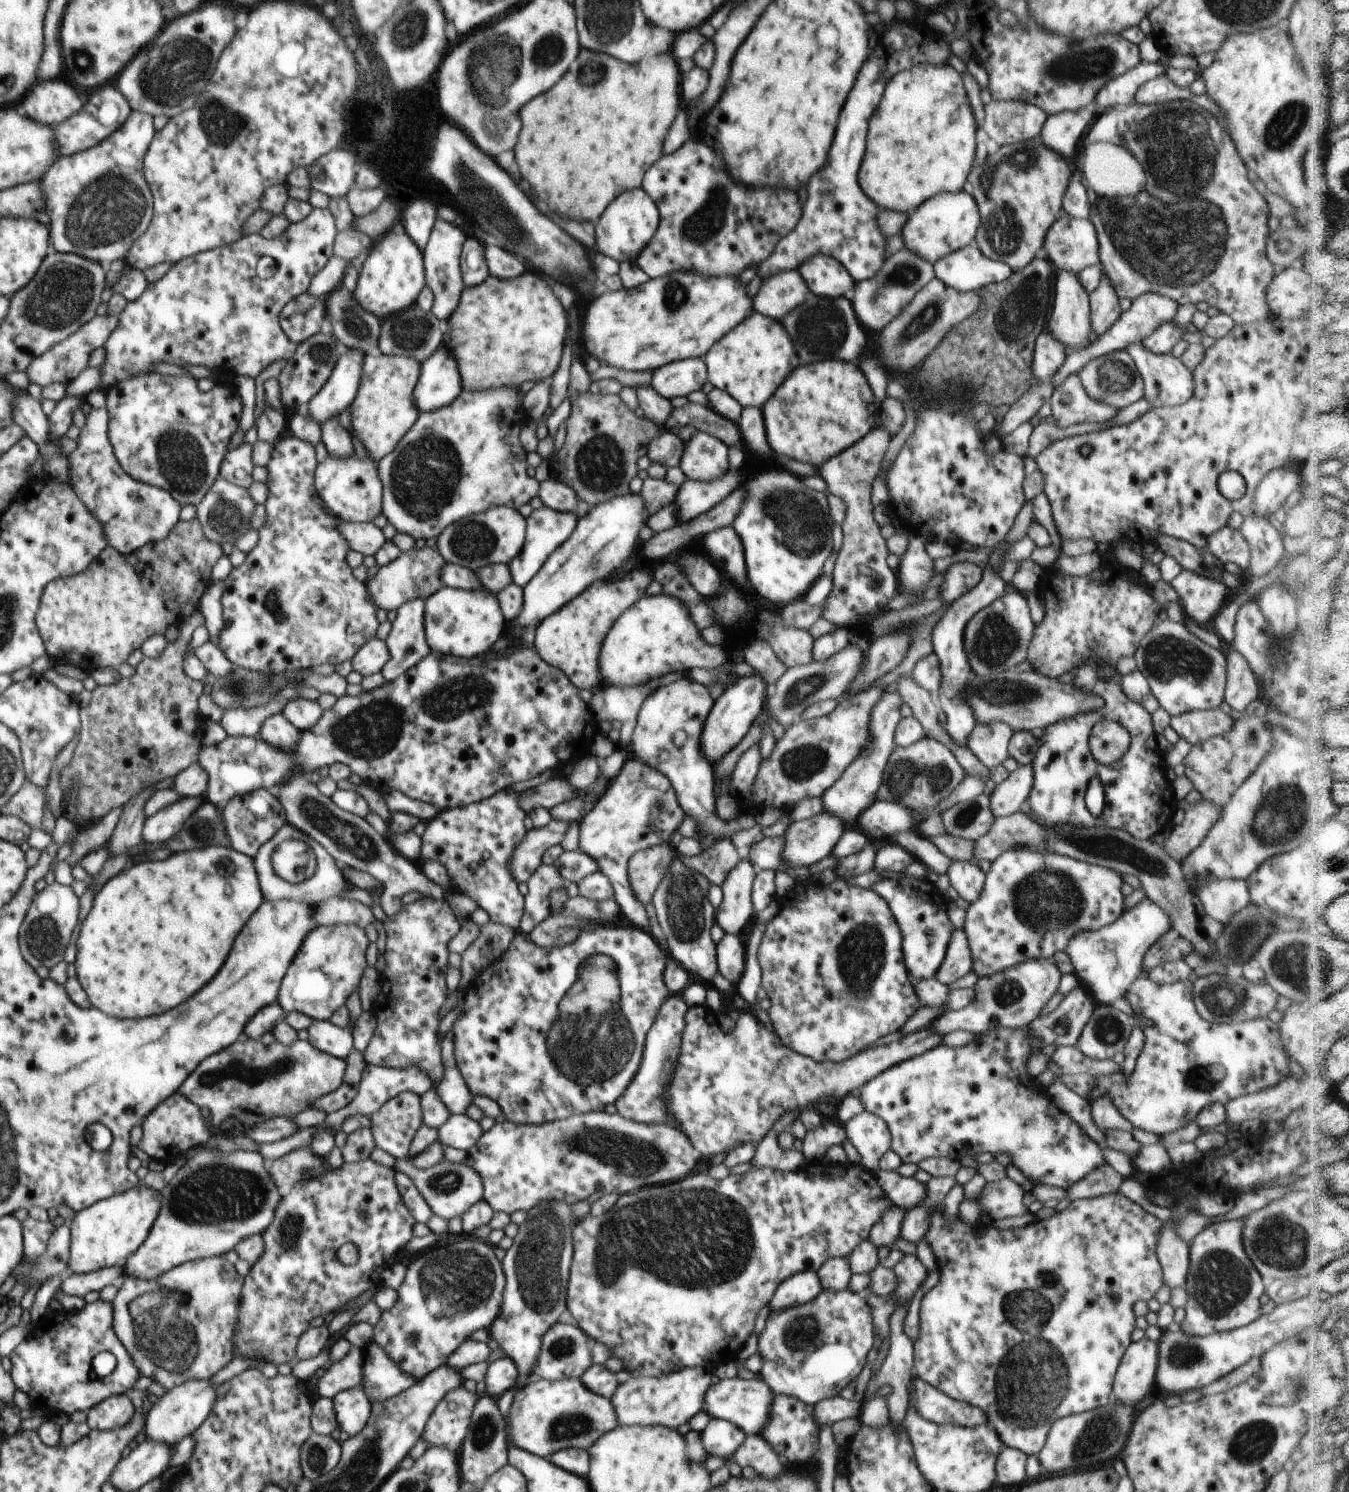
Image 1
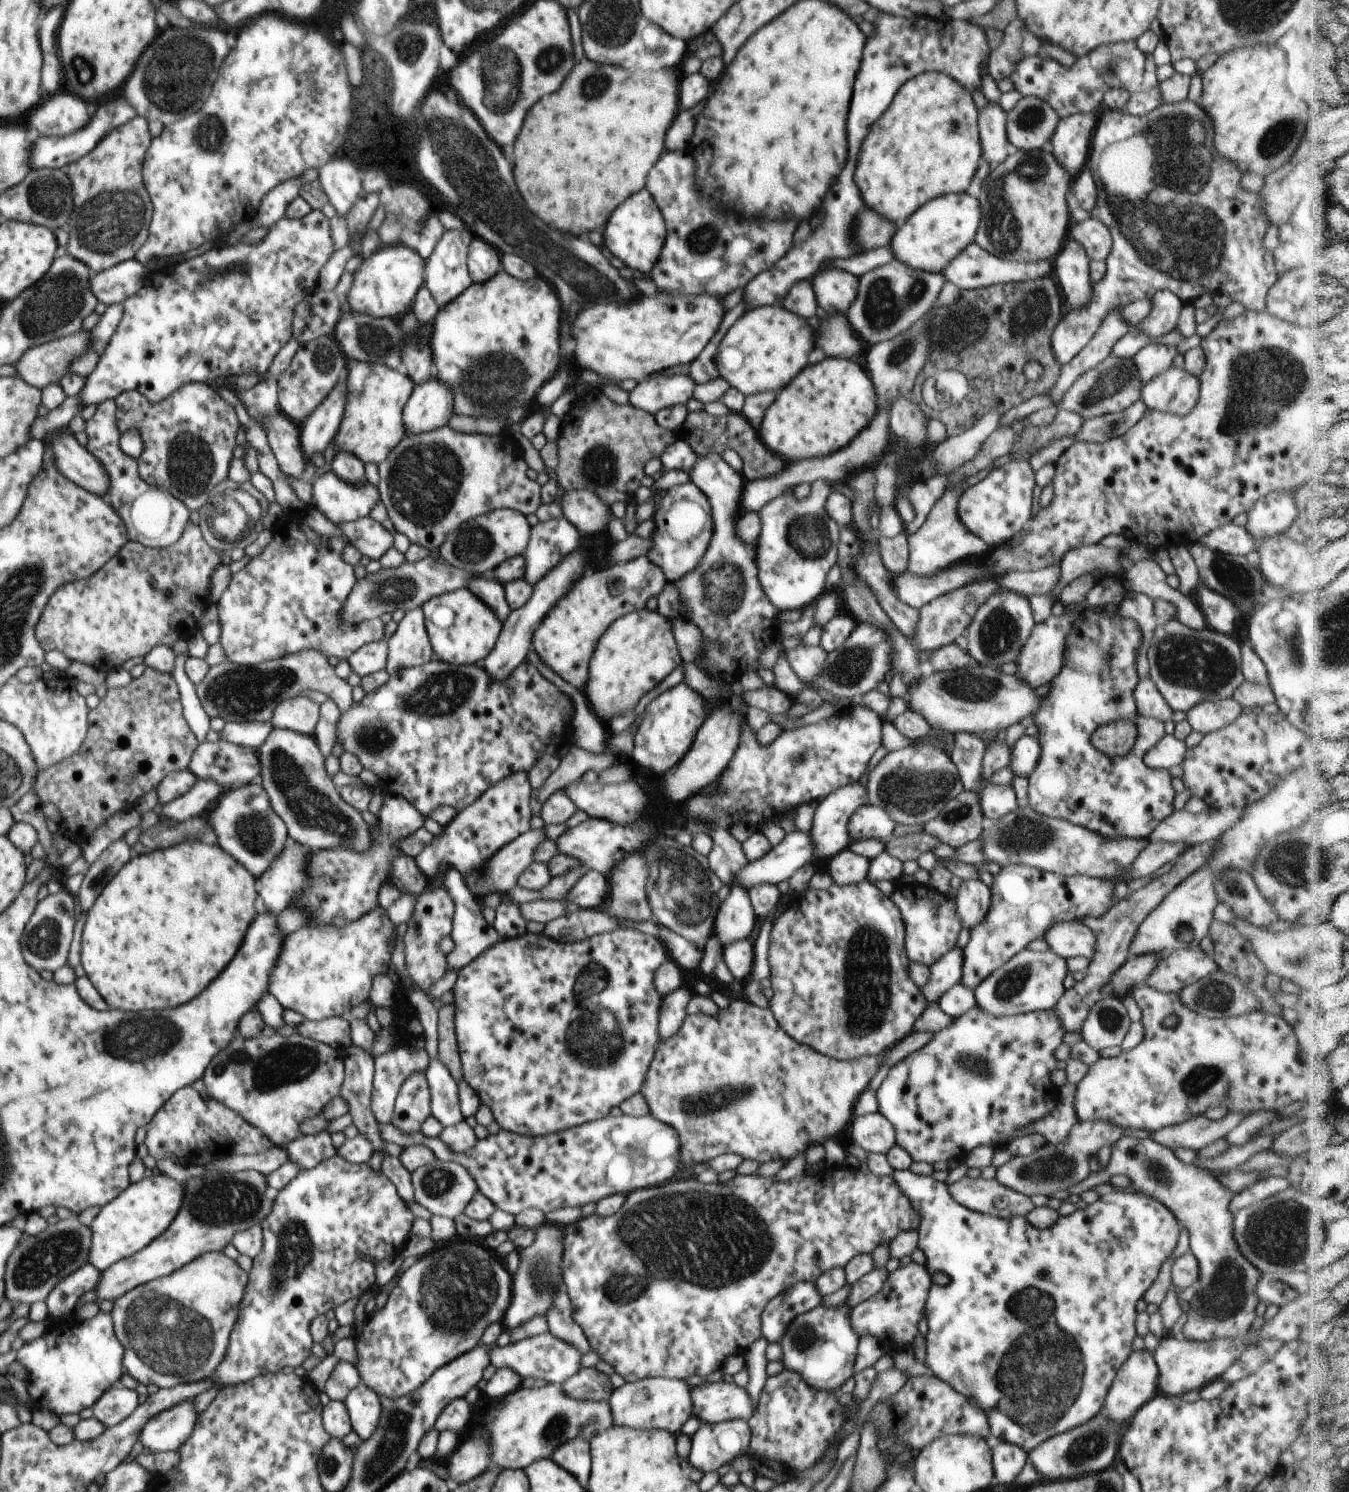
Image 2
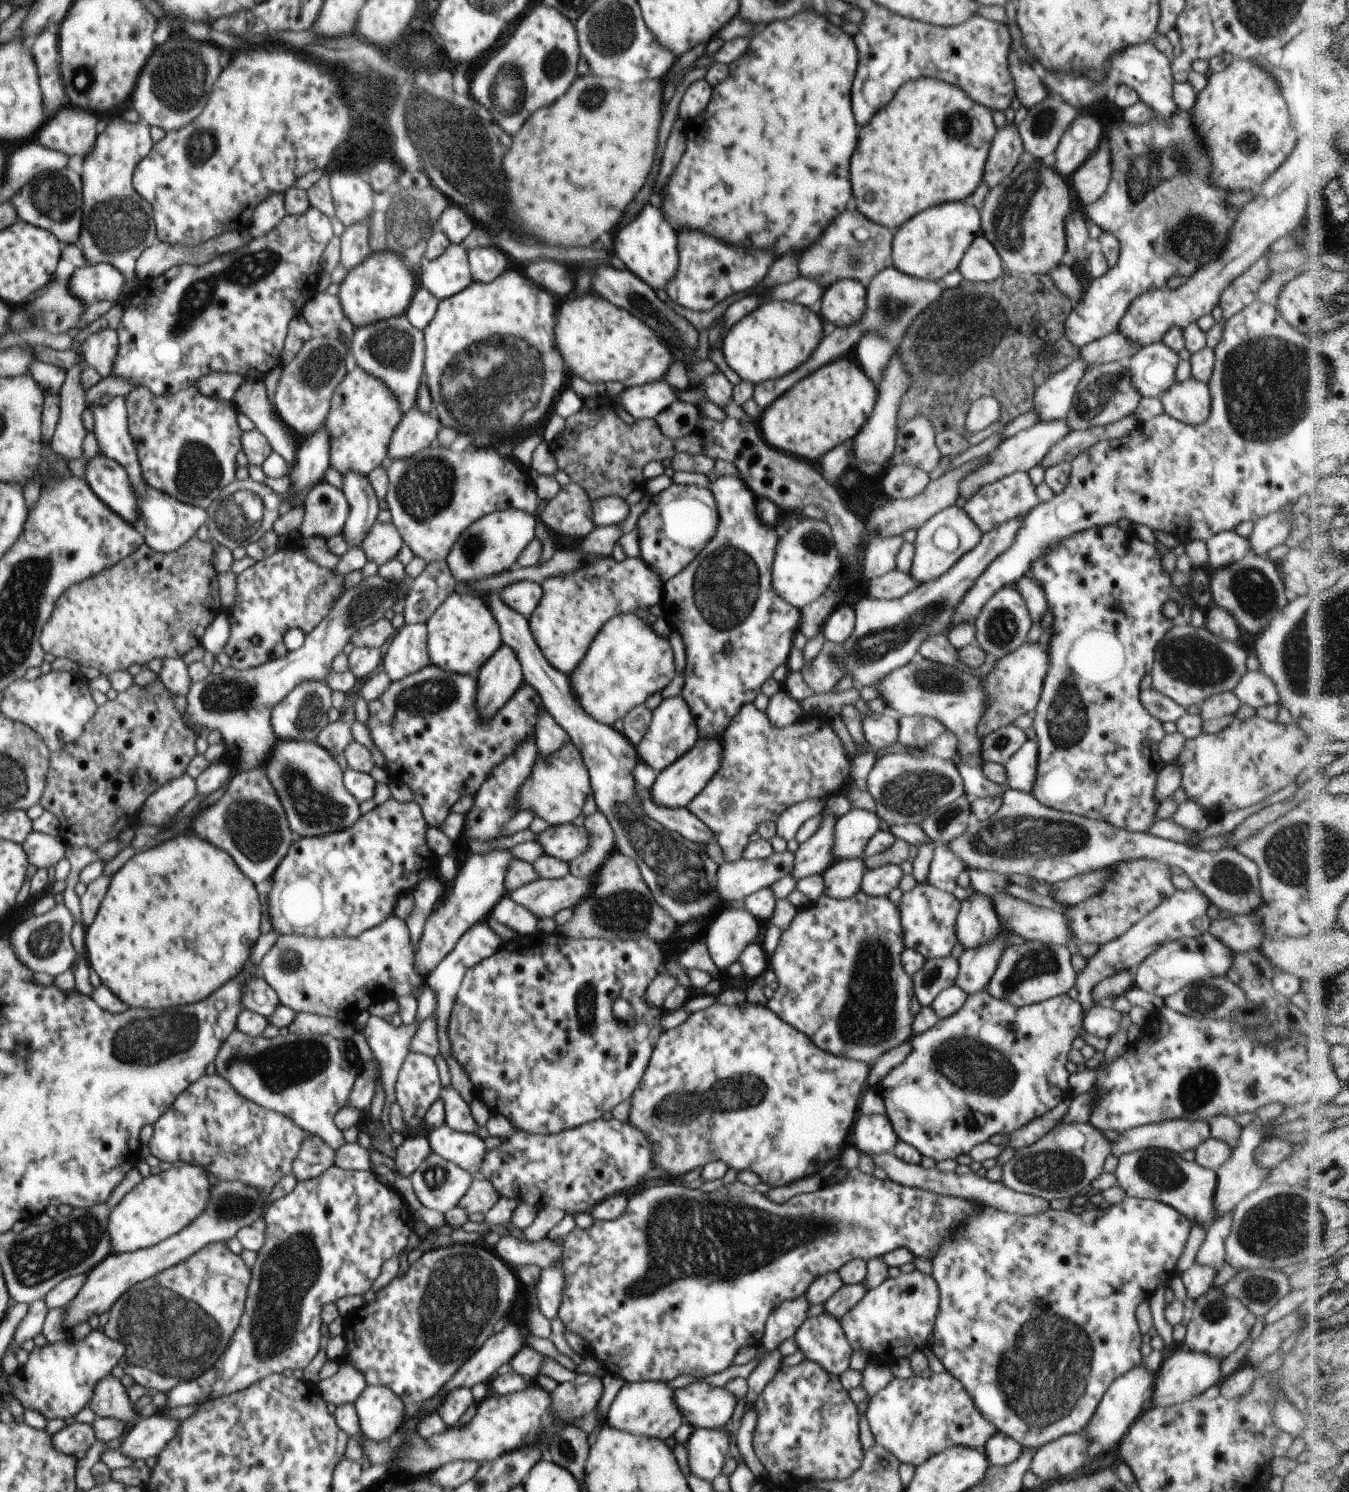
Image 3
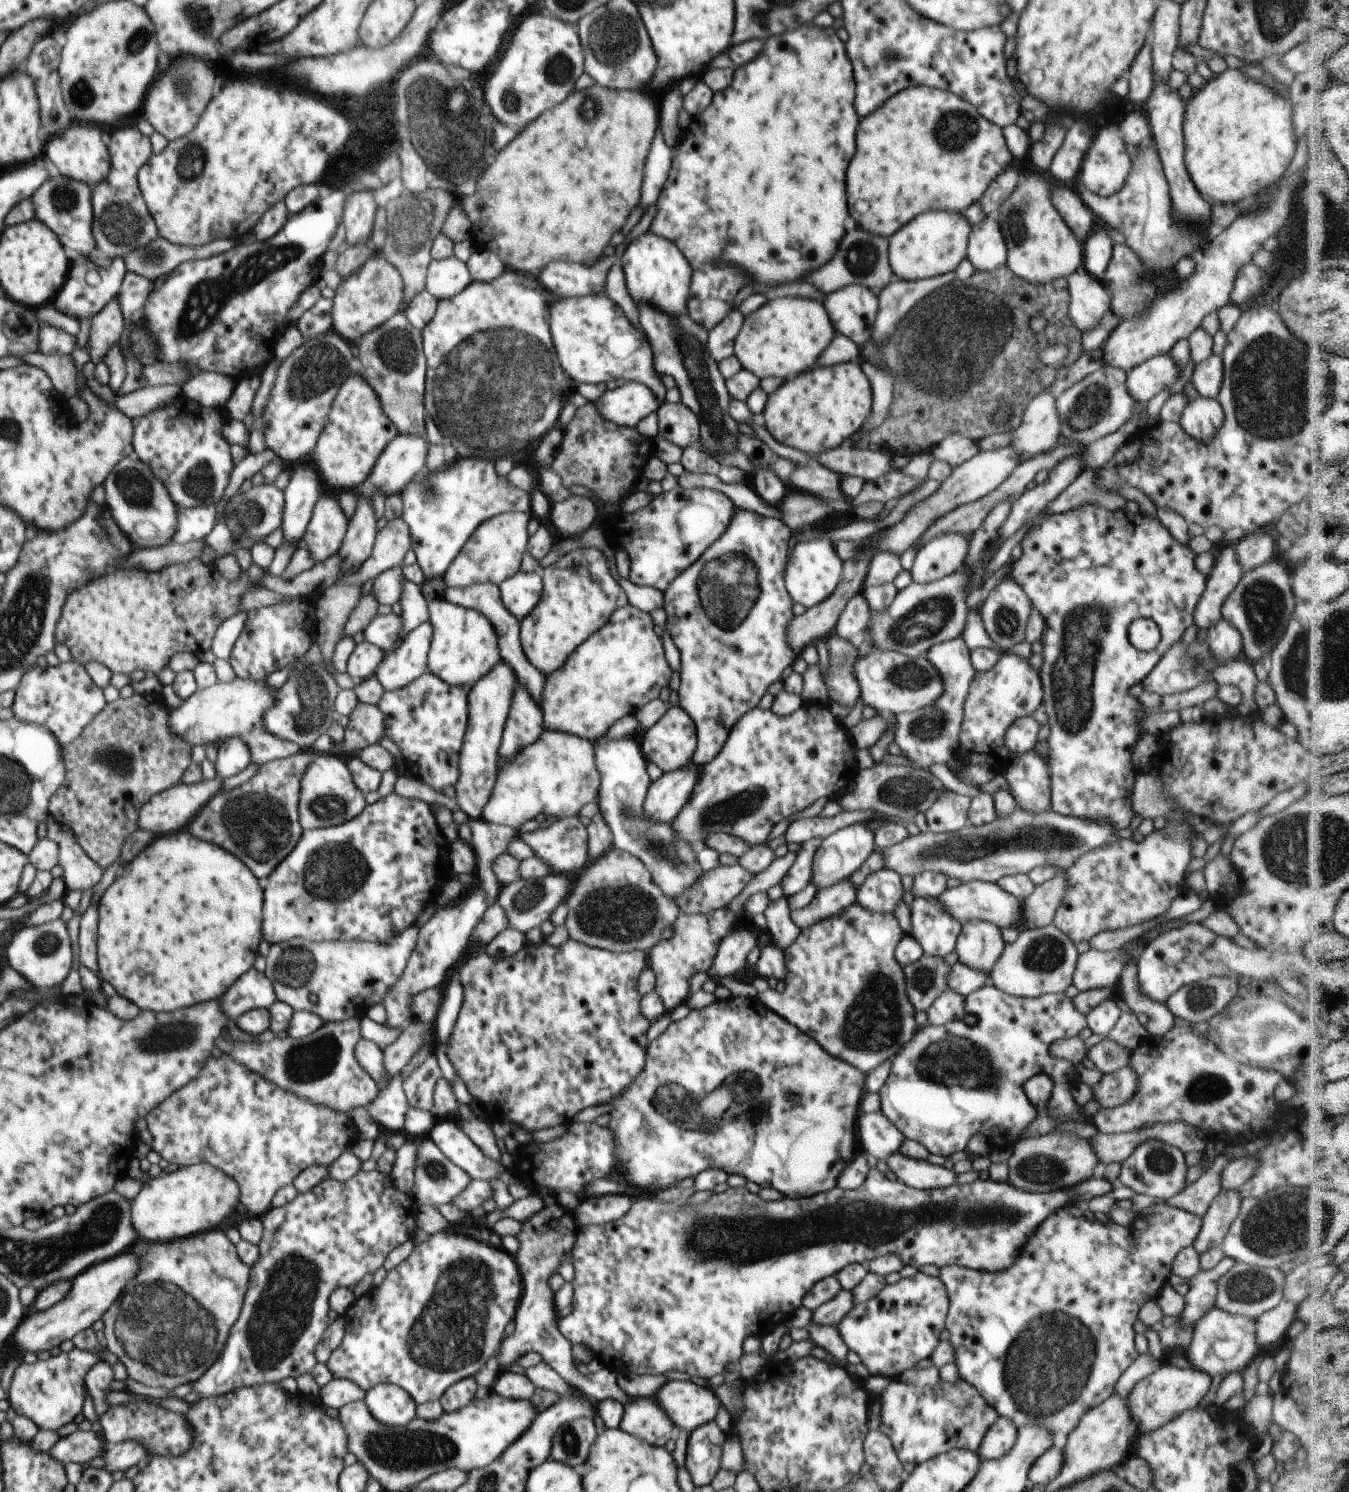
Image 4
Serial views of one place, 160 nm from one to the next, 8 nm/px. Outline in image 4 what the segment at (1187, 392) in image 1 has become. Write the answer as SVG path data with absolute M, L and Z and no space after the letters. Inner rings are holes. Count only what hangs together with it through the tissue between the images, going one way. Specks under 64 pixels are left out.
M1198 396L1187 402L1179 420L1184 432L1197 441L1208 443L1224 424L1222 405L1216 400Z

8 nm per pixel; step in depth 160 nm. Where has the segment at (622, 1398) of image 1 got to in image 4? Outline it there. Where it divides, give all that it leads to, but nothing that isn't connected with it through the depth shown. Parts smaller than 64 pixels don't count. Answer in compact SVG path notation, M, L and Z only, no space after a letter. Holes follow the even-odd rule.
M632 1398L624 1405L625 1411L619 1424L624 1432L657 1447L664 1447L668 1440L676 1437L675 1424L656 1400Z

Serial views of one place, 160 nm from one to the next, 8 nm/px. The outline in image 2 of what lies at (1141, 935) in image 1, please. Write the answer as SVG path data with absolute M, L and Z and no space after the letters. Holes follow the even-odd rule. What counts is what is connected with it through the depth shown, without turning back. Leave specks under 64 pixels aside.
M1060 921L1051 926L1043 938L1058 956L1083 956L1092 960L1097 947L1096 935L1080 921Z

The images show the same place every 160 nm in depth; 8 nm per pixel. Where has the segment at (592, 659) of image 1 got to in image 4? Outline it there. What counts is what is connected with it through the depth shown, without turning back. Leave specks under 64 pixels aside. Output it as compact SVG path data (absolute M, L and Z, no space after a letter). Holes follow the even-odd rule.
M577 548L575 552L562 555L554 564L540 569L539 573L543 580L543 593L536 608L521 621L519 637L528 662L547 675L558 670L579 644L606 625L614 610L628 602L624 589L610 576L604 553L596 548Z

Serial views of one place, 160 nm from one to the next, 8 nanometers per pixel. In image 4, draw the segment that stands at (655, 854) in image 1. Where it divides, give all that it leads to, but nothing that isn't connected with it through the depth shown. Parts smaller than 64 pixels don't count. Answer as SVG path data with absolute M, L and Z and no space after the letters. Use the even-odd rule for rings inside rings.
M614 846L582 868L565 903L569 938L615 953L647 953L662 939L662 929L672 927L680 912L677 902L653 881L648 867L637 856Z

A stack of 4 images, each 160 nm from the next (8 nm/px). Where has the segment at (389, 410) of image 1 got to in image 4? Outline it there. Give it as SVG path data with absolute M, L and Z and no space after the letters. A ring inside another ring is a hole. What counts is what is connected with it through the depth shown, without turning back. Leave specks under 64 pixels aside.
M351 374L334 397L328 413L328 422L318 437L314 450L310 453L309 463L314 466L321 480L332 490L352 491L362 485L374 468L376 460L385 446L397 435L396 427L383 413L375 390L364 380L363 375Z

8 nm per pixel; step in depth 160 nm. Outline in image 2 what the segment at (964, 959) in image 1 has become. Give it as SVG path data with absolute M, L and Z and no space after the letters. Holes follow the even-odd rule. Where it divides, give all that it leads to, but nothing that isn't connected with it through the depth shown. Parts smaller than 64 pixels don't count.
M954 947L929 967L928 982L921 990L929 1005L936 1005L947 990L961 982L963 960L963 950Z

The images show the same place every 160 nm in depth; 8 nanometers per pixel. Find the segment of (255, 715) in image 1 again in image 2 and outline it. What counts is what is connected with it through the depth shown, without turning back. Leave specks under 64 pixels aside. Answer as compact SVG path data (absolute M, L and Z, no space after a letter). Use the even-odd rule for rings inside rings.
M227 722L221 730L219 738L222 741L255 750L266 740L273 728L271 722Z

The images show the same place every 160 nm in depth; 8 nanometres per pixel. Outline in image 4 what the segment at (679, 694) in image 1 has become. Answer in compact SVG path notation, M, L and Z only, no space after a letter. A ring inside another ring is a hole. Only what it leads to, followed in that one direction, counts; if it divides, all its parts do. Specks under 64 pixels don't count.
M671 706L666 714L646 731L644 741L641 744L646 760L654 762L664 773L671 773L688 767L693 762L696 747L697 732L694 721L680 706Z

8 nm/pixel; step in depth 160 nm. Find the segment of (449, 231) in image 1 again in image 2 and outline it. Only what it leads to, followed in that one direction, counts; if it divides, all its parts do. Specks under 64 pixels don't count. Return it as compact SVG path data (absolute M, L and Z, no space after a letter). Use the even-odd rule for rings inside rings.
M467 229L463 231L445 230L435 244L431 255L425 259L423 286L432 293L439 308L446 306L473 283L467 267L467 254L473 239L474 235Z

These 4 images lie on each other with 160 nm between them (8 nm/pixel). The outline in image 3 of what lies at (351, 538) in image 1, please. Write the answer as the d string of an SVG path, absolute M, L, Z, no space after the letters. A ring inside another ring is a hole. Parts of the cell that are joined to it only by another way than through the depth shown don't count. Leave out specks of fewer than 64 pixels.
M376 521L360 547L368 561L376 562L380 566L396 558L402 544L404 544L402 535L392 521L388 523Z

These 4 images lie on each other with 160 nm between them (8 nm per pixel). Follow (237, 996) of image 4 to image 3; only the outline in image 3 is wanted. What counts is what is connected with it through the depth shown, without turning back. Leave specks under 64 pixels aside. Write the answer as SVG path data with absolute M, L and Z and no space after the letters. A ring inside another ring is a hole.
M259 975L248 977L243 984L243 1008L268 1018L280 1004L276 991Z

